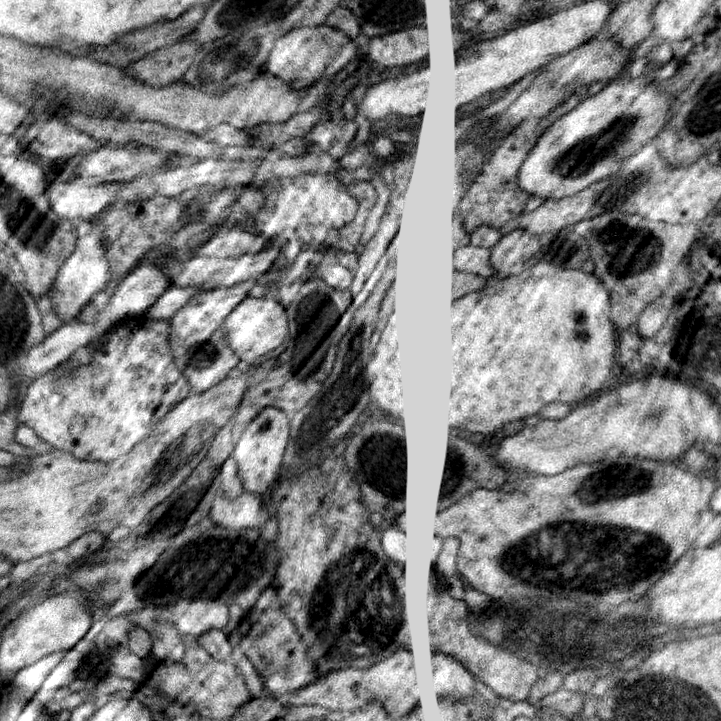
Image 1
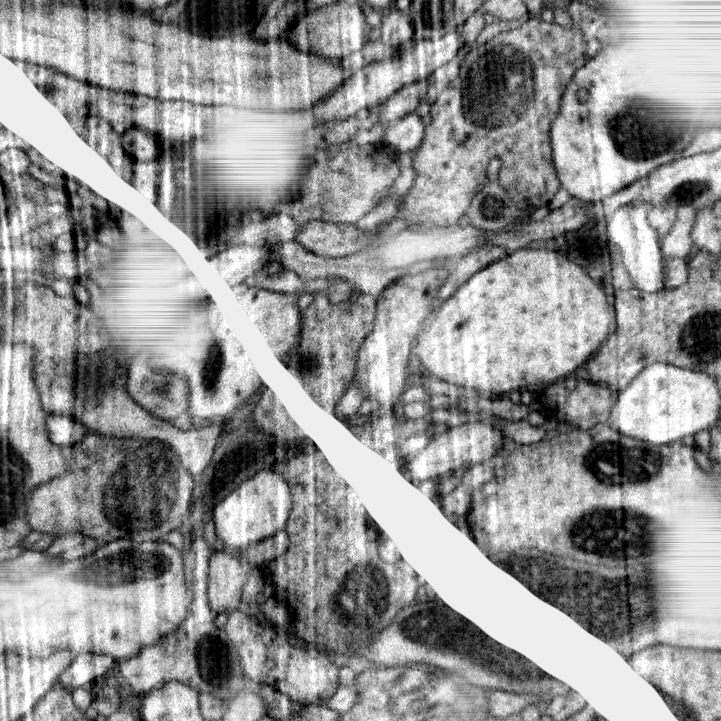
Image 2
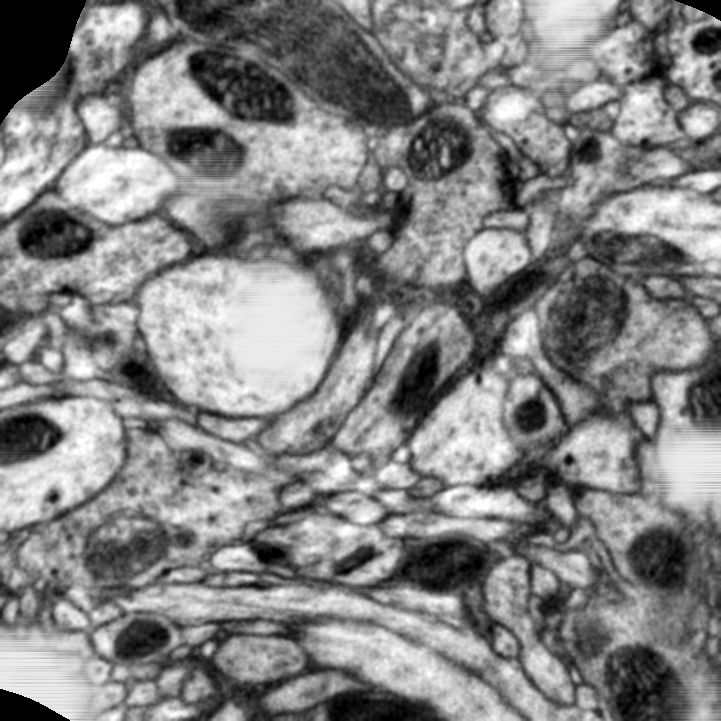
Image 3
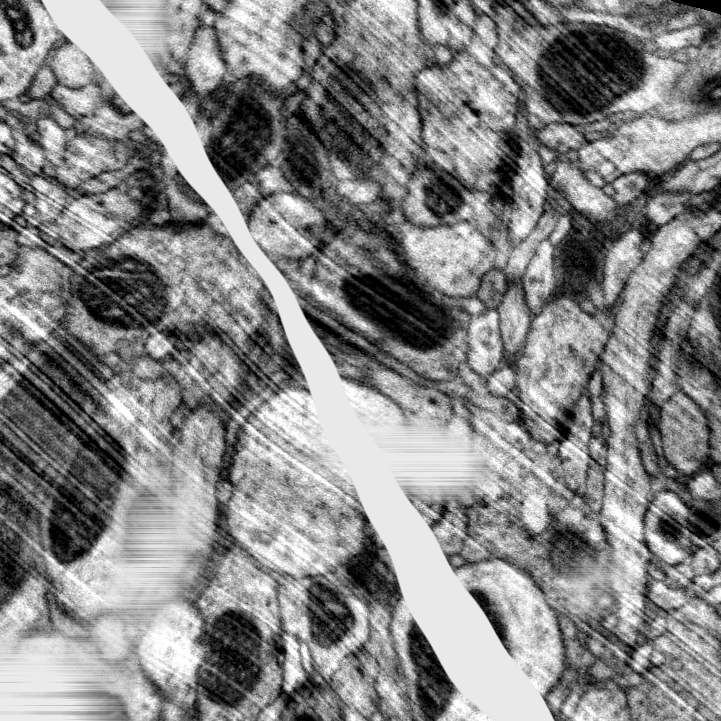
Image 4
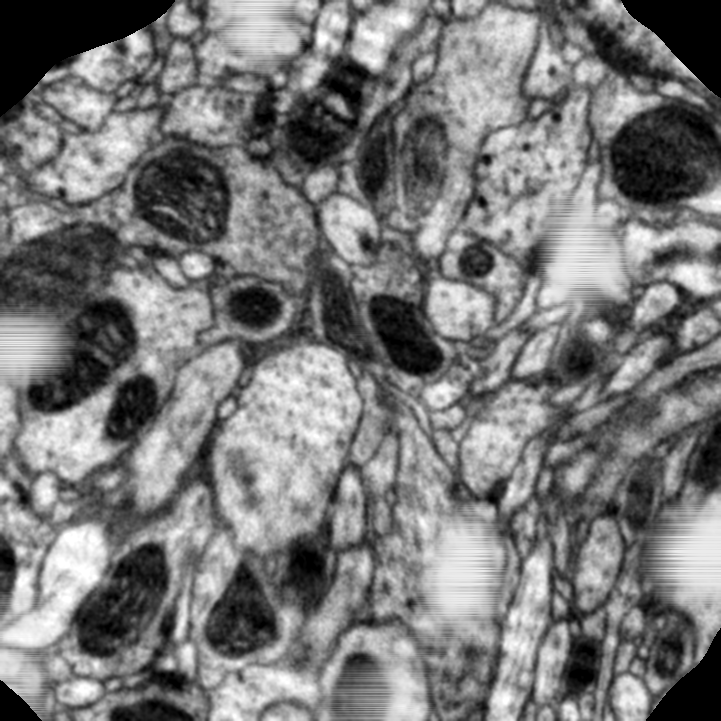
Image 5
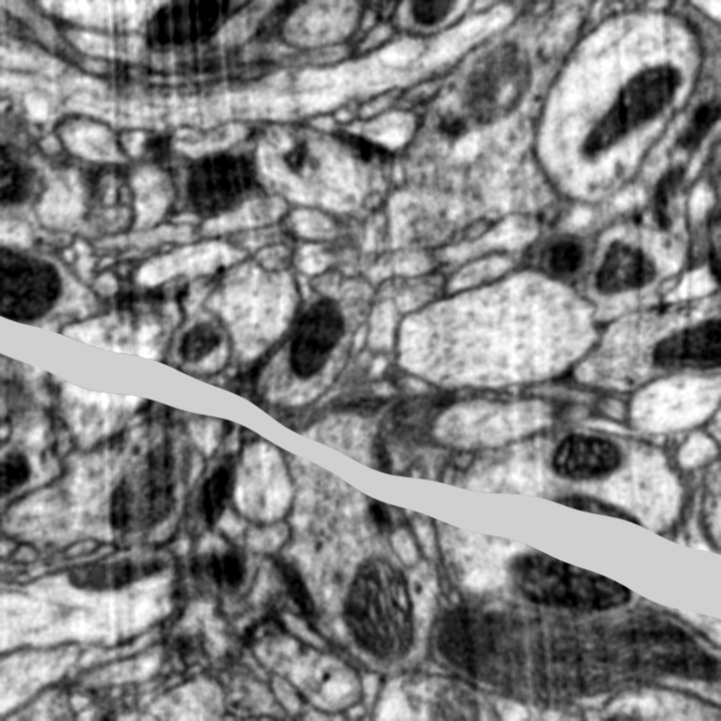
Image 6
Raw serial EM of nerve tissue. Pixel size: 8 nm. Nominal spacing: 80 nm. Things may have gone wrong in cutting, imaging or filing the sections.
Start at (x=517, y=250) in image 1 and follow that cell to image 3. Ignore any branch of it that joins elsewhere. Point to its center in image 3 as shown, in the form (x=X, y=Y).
(x=235, y=429)

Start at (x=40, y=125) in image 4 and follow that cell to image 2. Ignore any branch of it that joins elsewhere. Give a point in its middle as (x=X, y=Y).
(x=247, y=709)

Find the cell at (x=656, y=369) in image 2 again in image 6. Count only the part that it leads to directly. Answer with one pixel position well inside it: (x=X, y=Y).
(x=677, y=403)

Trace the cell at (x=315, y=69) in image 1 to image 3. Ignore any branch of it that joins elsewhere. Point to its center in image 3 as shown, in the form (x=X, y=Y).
(x=247, y=657)

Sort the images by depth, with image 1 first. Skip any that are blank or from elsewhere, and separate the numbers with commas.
1, 5, 4, 6, 3, 2

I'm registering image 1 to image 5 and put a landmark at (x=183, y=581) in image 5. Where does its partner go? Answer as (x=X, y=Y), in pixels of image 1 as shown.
(x=659, y=311)

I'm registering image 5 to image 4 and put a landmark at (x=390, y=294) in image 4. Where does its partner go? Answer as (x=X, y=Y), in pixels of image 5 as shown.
(x=402, y=313)

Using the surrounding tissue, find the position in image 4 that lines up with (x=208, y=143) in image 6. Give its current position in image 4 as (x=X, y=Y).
(x=614, y=273)

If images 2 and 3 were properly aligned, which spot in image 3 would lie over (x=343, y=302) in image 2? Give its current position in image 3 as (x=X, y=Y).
(x=363, y=447)

